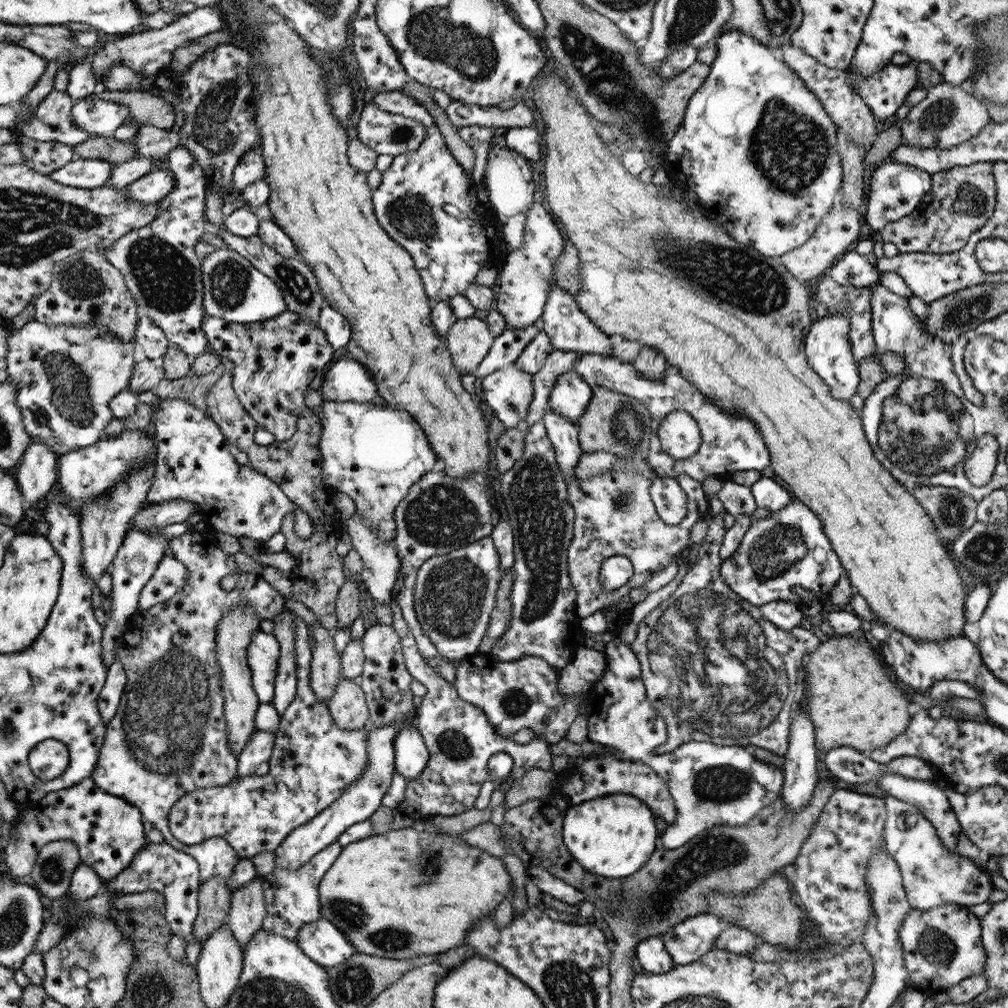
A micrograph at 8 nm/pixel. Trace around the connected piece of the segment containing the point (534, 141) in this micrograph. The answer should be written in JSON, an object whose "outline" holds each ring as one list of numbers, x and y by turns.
{"outline":[[515,126,501,132,502,143,530,161,540,160,544,148,540,143,540,128]]}

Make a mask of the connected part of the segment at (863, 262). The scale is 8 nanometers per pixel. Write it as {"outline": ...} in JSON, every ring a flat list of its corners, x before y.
{"outline":[[848,251,827,272,836,282,844,286,868,287,879,280,877,268,866,257,856,251]]}

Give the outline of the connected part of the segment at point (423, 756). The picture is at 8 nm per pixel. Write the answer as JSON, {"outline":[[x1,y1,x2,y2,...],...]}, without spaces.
{"outline":[[404,723,396,733,394,742,395,770,408,781,414,780,429,761,429,750,418,727]]}

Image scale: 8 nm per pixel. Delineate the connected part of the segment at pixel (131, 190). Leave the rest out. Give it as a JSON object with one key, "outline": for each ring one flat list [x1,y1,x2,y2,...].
{"outline":[[160,166,156,170,145,174,142,178,131,182,125,190,127,190,127,196,132,200,152,204,162,201,174,188,174,175,165,166]]}

